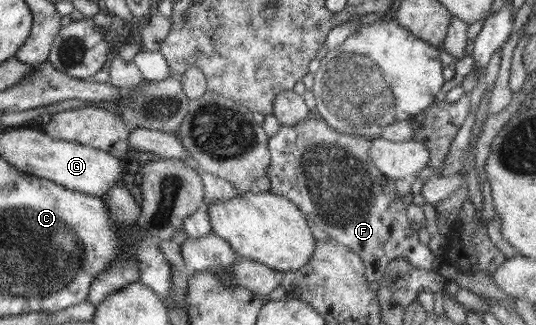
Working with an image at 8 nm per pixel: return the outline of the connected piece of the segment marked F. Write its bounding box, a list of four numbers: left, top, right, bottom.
[268,116,435,282]

